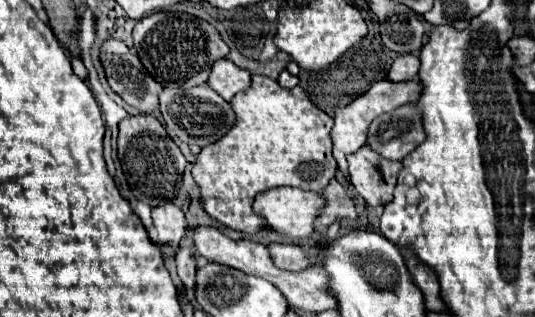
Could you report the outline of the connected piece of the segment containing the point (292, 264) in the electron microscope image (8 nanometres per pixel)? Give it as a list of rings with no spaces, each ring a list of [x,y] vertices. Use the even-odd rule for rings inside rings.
[[[273,242],[267,246],[269,248],[269,254],[273,258],[273,264],[277,268],[283,268],[283,270],[305,270],[309,266],[309,258],[307,254],[297,246],[297,244],[283,244],[283,242]]]

